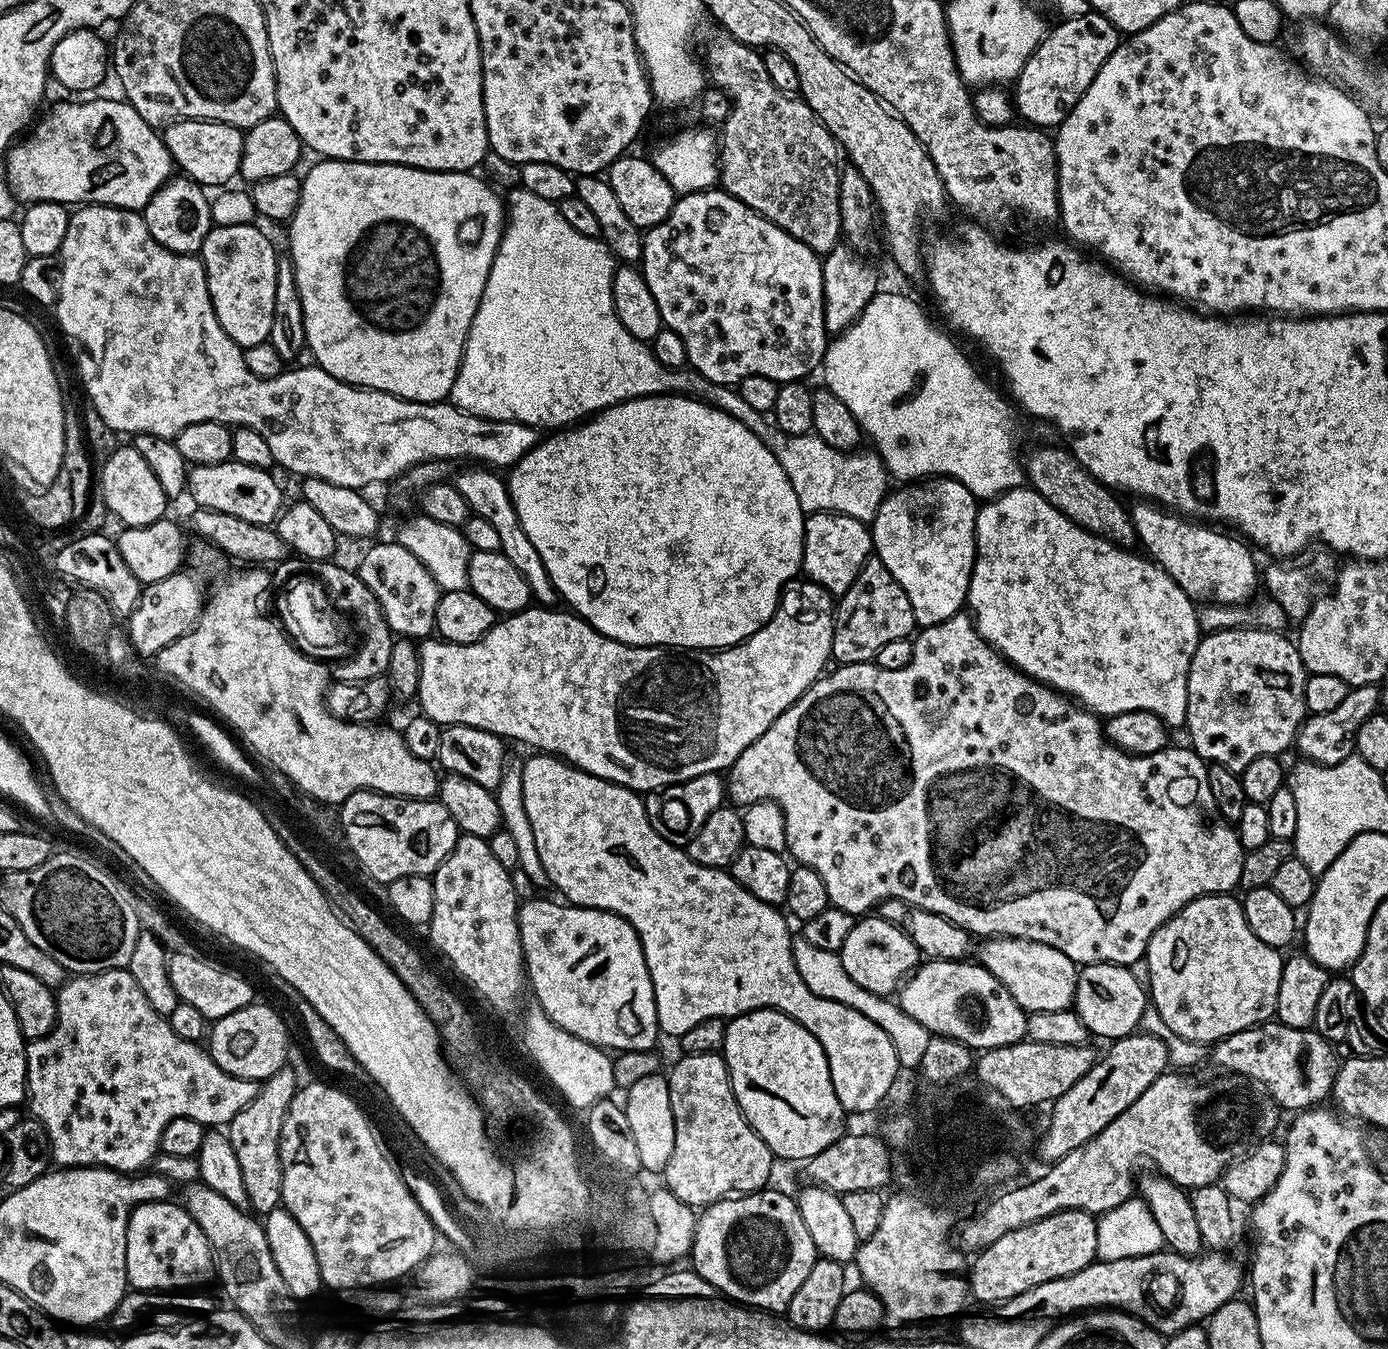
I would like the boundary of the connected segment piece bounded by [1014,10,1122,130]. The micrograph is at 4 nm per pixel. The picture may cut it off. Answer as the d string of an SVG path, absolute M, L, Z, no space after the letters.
M1095 10L1078 17L1061 19L1059 23L1060 25L1053 32L1051 29L1045 35L1044 41L1036 47L1034 54L1030 54L1030 58L1022 66L1020 75L1014 81L1014 87L1016 87L1016 96L1014 92L1015 115L1024 119L1021 121L1041 130L1055 129L1067 118L1070 110L1074 110L1078 98L1082 98L1082 94L1086 94L1090 82L1094 82L1094 78L1106 62L1106 58L1110 58L1110 54L1114 54L1114 50L1122 43L1122 33L1113 26L1110 18L1106 18L1101 12Z

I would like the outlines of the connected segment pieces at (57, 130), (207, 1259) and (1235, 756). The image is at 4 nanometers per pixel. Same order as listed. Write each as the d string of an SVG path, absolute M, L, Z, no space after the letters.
M71 98L51 105L49 112L31 125L28 140L21 139L8 149L6 175L13 197L17 201L24 200L25 205L49 200L65 206L109 204L112 208L143 210L174 172L172 156L166 150L163 135L123 99L88 100L85 104L79 104L77 100Z
M140 1203L128 1213L128 1228L124 1231L124 1265L128 1283L141 1292L171 1292L173 1290L192 1290L203 1280L212 1280L214 1265L212 1247L207 1238L194 1230L194 1220L184 1212L168 1212L167 1203Z
M1241 626L1239 628L1227 628L1221 632L1209 632L1201 639L1200 644L1196 647L1194 658L1190 662L1190 670L1188 671L1188 704L1185 706L1182 719L1188 723L1188 736L1191 747L1197 754L1202 757L1205 762L1212 764L1220 764L1224 768L1230 768L1233 772L1239 774L1243 772L1246 766L1250 766L1250 762L1254 762L1254 758L1259 756L1279 757L1280 752L1284 752L1289 747L1293 747L1296 739L1296 733L1306 716L1304 707L1304 682L1306 673L1304 663L1300 657L1300 651L1297 650L1295 643L1291 639L1287 640L1287 635L1278 632L1267 632L1261 628L1249 628Z

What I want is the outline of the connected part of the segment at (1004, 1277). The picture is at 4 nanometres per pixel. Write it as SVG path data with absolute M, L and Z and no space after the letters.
M1066 1210L1055 1212L1033 1224L1022 1226L1018 1230L1010 1230L1010 1234L1002 1234L998 1242L983 1249L976 1261L970 1264L970 1296L974 1301L981 1300L984 1306L1003 1304L1005 1300L1014 1298L1042 1282L1050 1282L1054 1278L1062 1278L1082 1270L1087 1264L1097 1259L1098 1230L1097 1217L1082 1210Z

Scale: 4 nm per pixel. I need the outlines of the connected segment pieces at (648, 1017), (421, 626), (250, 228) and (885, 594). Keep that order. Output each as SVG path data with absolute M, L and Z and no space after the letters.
M528 900L518 908L520 950L524 953L527 983L528 980L532 983L536 995L535 1003L549 1020L586 1043L605 1050L646 1051L652 1044L652 1036L659 1037L661 1030L652 976L636 929L614 912L561 904L552 900Z
M395 542L370 545L365 550L364 557L360 560L358 575L360 581L370 590L370 594L374 594L374 598L378 598L380 609L384 611L388 628L397 637L420 642L433 635L436 627L436 607L442 593L440 587L434 582L430 570L426 570L426 566L422 566L422 562L418 562L418 558L414 558L414 554L410 554L410 550L406 550L406 546Z
M249 222L242 226L214 226L206 234L198 253L204 262L214 314L218 314L222 330L242 349L265 343L270 322L274 322L278 249L268 241L267 234L259 232L254 225Z
M870 558L862 566L858 578L854 578L850 590L846 590L835 605L831 659L836 660L837 665L875 661L878 650L882 650L886 642L894 642L894 638L903 636L911 637L916 627L910 598L906 598L906 590L898 586L894 574L886 570L883 562Z

